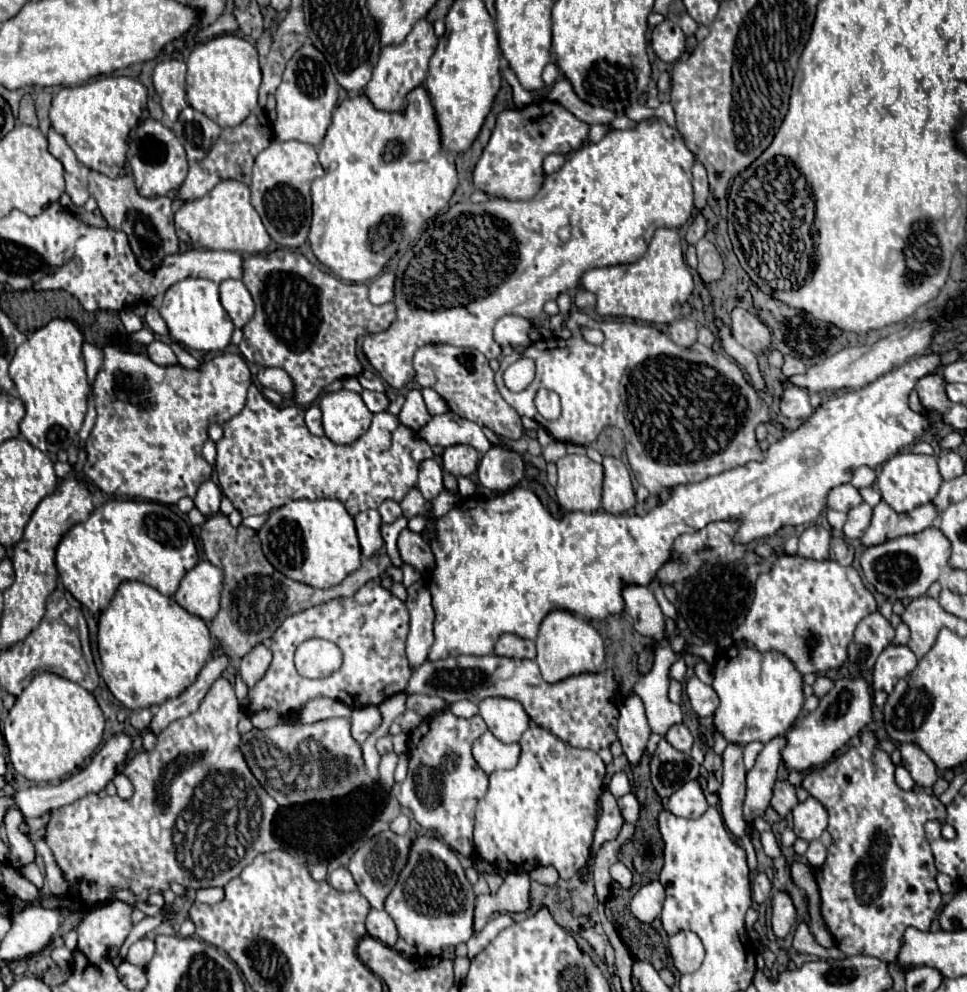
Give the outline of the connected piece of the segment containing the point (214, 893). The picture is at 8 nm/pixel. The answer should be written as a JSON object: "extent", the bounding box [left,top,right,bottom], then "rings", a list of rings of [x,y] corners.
{"extent":[195,887,225,905],"rings":[[[207,887],[207,889],[199,889],[199,891],[197,891],[197,895],[195,895],[195,899],[197,899],[197,901],[201,901],[201,903],[209,903],[209,905],[213,905],[213,903],[221,901],[221,897],[225,897],[225,893],[223,893],[223,889],[221,889],[221,887]]]}

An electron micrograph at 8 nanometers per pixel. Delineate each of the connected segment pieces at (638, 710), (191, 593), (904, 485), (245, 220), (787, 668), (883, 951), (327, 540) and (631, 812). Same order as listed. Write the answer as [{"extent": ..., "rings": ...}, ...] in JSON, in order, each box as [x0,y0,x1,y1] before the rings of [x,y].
[{"extent":[617,693,651,765],"rings":[[[635,693],[627,695],[627,699],[621,705],[617,735],[619,735],[619,741],[623,745],[623,753],[627,755],[629,763],[637,765],[645,747],[647,747],[651,729],[649,729],[647,717],[645,717],[643,701]]]},{"extent":[175,561,223,621],"rings":[[[201,561],[195,565],[175,591],[175,601],[193,615],[199,615],[205,621],[211,621],[219,611],[219,597],[223,587],[223,569]]]},{"extent":[877,453,941,513],"rings":[[[897,453],[893,455],[879,471],[877,485],[883,495],[883,499],[895,509],[897,513],[913,511],[915,507],[921,507],[929,503],[941,485],[941,473],[937,469],[937,455],[922,455],[915,453]]]},{"extent":[175,181,271,255],"rings":[[[221,181],[205,197],[185,201],[175,213],[175,233],[179,241],[195,249],[225,249],[251,255],[263,253],[271,243],[261,217],[249,203],[249,187],[241,185],[241,181]]]},{"extent":[713,643,803,745],"rings":[[[743,643],[727,649],[717,659],[713,689],[721,699],[715,713],[717,731],[729,743],[737,745],[747,745],[751,741],[767,743],[773,737],[787,733],[803,709],[803,675],[797,671],[795,663],[783,653],[759,653]]]},{"extent":[801,731,945,963],"rings":[[[867,731],[861,733],[859,747],[851,747],[825,767],[807,773],[801,781],[801,787],[817,797],[829,813],[827,831],[831,833],[833,843],[827,849],[825,863],[815,871],[815,879],[821,893],[821,913],[829,931],[833,933],[835,945],[845,955],[859,955],[865,949],[865,955],[893,963],[901,947],[903,931],[907,927],[927,931],[935,911],[941,905],[941,891],[935,883],[937,869],[923,825],[927,819],[943,821],[945,805],[935,795],[903,791],[895,783],[895,765],[889,759],[891,757],[879,749],[875,733]]]},{"extent":[259,501,361,589],"rings":[[[291,501],[275,509],[259,531],[267,561],[285,577],[317,589],[339,585],[361,565],[361,547],[353,517],[339,501]]]},{"extent":[617,793,639,823],"rings":[[[629,793],[629,795],[625,795],[625,797],[619,797],[617,803],[619,803],[621,815],[623,815],[625,821],[635,823],[635,821],[639,819],[639,801],[637,801],[637,797],[635,797],[633,793]]]}]

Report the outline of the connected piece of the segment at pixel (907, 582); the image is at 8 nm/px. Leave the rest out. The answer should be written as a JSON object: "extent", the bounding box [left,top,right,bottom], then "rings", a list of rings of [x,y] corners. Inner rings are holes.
{"extent":[861,527,951,601],"rings":[[[927,527],[921,533],[891,539],[887,543],[867,547],[861,555],[861,567],[865,579],[883,593],[889,601],[895,599],[915,599],[921,597],[931,583],[935,583],[951,557],[951,541],[943,535],[939,527]]]}

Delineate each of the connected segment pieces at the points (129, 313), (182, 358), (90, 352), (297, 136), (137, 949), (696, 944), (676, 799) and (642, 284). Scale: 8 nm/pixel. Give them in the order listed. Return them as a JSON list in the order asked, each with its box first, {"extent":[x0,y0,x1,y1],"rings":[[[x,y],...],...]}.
[{"extent":[120,309,144,333],"rings":[[[124,309],[120,312],[121,321],[128,333],[133,333],[140,330],[144,322],[142,323],[141,317],[136,315],[131,309]]]},{"extent":[171,343,199,369],"rings":[[[171,343],[171,347],[173,347],[173,351],[177,353],[177,359],[179,359],[179,365],[181,367],[185,367],[185,369],[199,369],[199,361],[193,357],[193,355],[189,355],[185,349],[181,349],[177,343]]]},{"extent":[83,343,103,387],"rings":[[[85,343],[85,345],[83,345],[83,357],[85,357],[85,368],[88,382],[91,383],[91,387],[93,387],[95,375],[99,373],[99,367],[101,367],[103,353],[101,349],[97,349],[95,345]]]},{"extent":[273,43,339,147],"rings":[[[305,43],[287,63],[283,81],[275,91],[277,99],[277,119],[273,121],[273,133],[279,141],[301,141],[319,147],[327,127],[331,125],[331,115],[339,99],[339,85],[331,73],[329,63],[313,45]]]},{"extent":[125,939,155,967],"rings":[[[139,939],[137,943],[131,945],[125,961],[129,961],[131,965],[137,965],[137,967],[145,967],[151,961],[153,953],[155,953],[153,941],[151,939]]]},{"extent":[669,931,705,973],"rings":[[[679,931],[669,939],[669,951],[679,973],[693,973],[701,967],[705,949],[697,933]]]},{"extent":[667,781,707,819],"rings":[[[689,781],[685,783],[677,793],[673,793],[669,797],[667,809],[677,815],[677,817],[685,817],[685,819],[697,819],[705,813],[707,809],[707,801],[703,795],[703,789],[699,785],[699,781]]]},{"extent":[581,227,693,325],"rings":[[[661,227],[655,231],[647,253],[631,265],[591,269],[581,279],[583,287],[597,297],[595,311],[601,317],[631,317],[645,323],[667,325],[681,313],[681,305],[693,291],[693,277],[685,265],[677,231]]]}]

